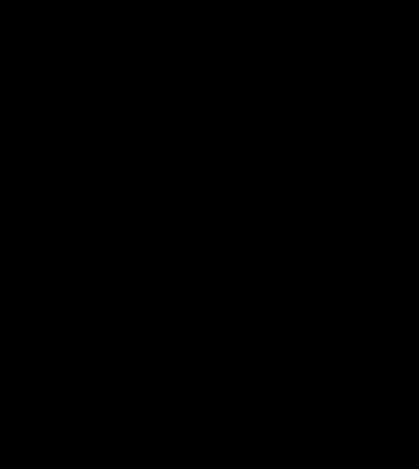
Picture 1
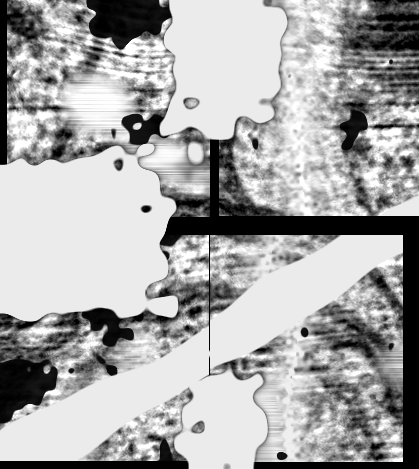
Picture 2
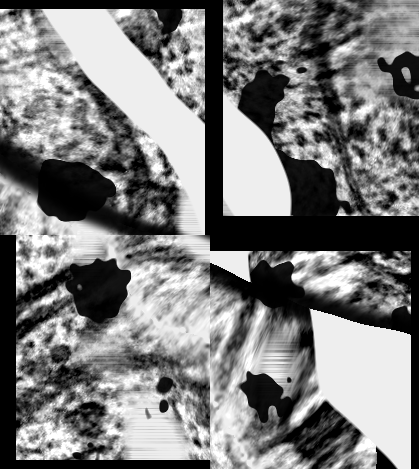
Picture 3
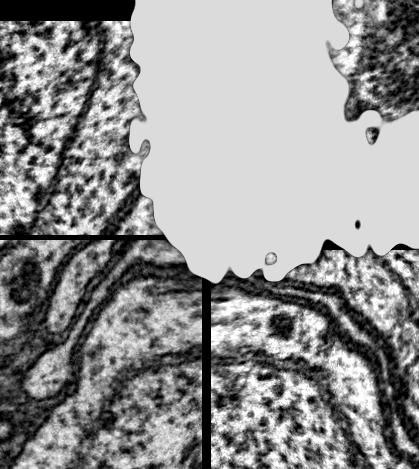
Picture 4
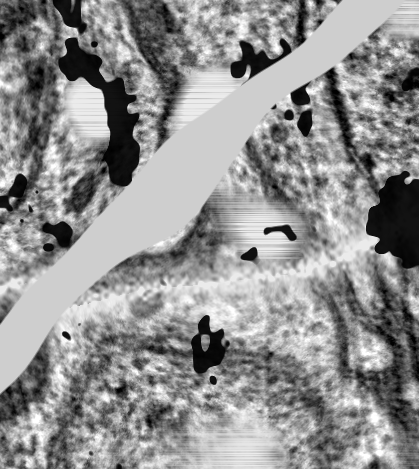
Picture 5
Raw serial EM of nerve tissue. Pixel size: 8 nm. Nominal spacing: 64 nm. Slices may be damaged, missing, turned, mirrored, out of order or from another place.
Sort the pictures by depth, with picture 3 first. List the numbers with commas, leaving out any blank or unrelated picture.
3, 5, 4, 2

